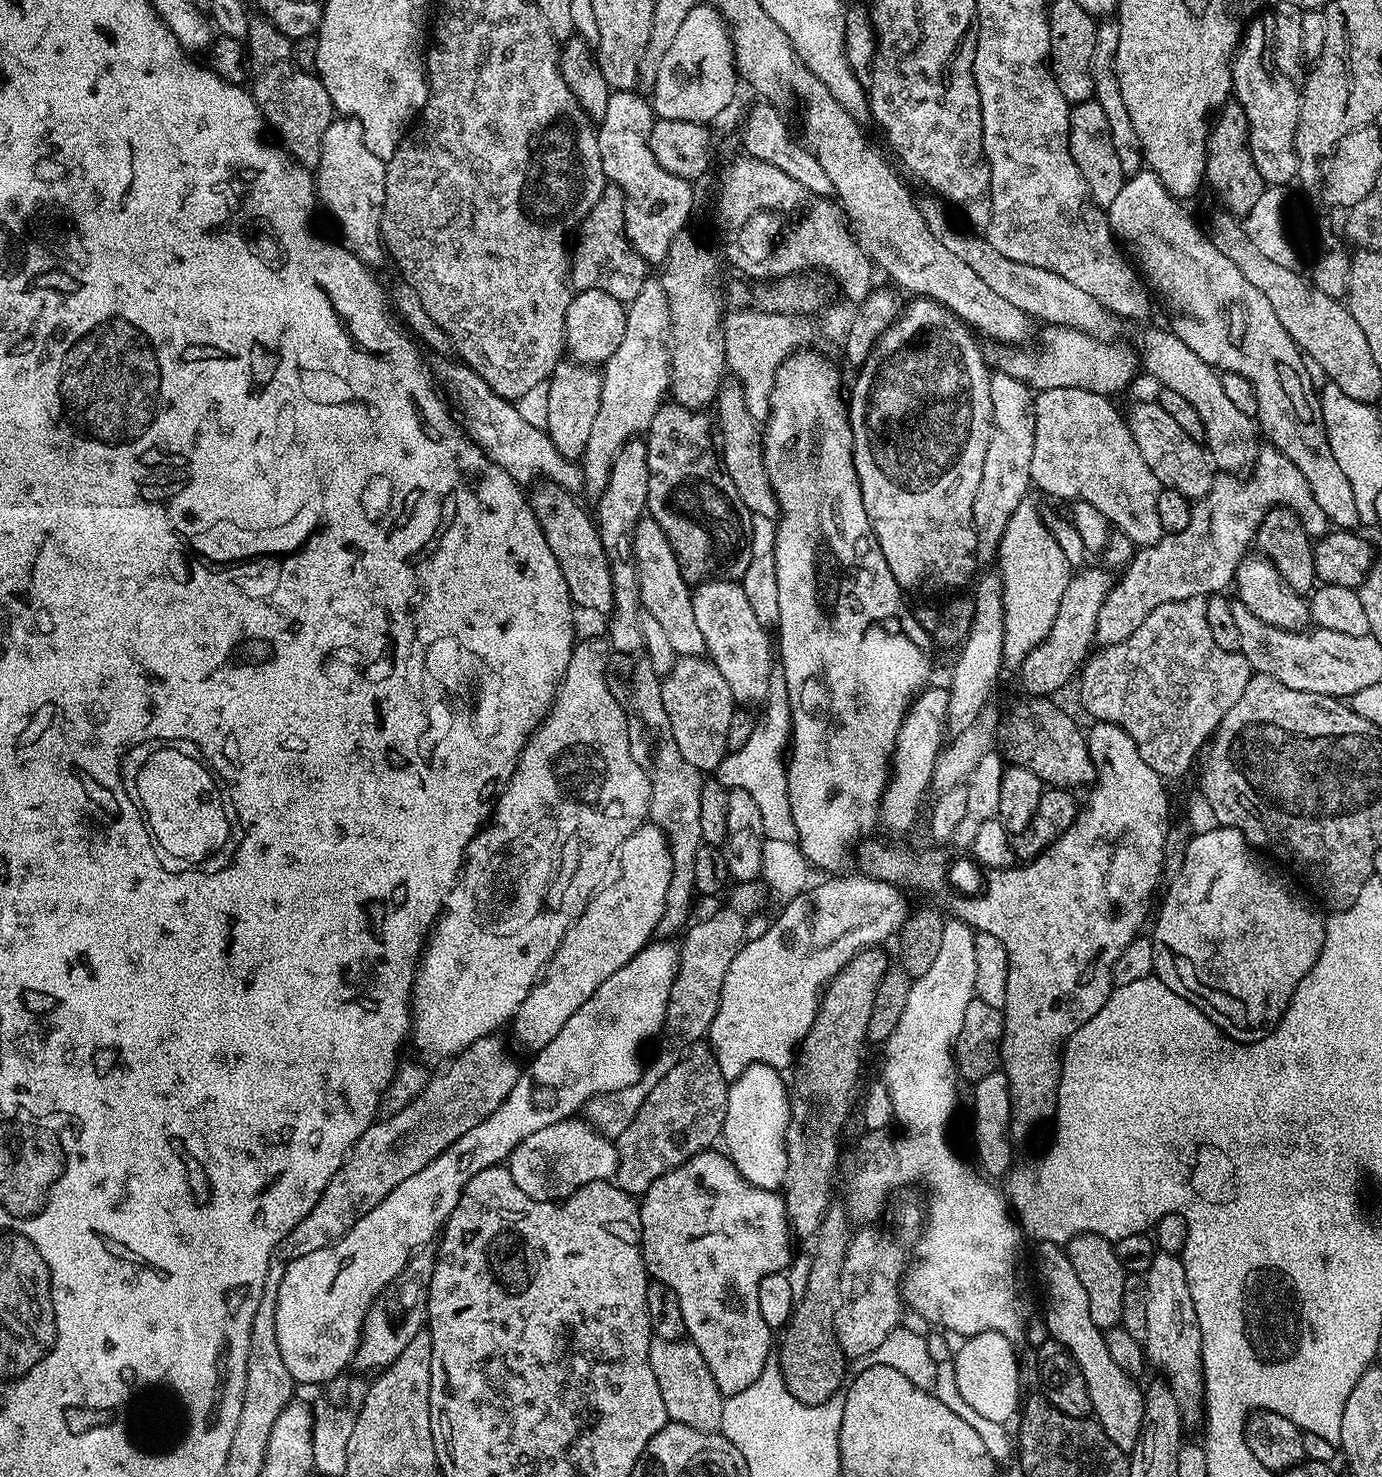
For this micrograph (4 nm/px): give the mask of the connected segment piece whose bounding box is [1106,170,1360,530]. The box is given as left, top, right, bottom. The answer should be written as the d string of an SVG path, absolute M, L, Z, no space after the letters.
M1141 170L1125 179L1122 191L1115 196L1114 202L1110 202L1106 211L1113 232L1127 245L1130 252L1132 247L1131 255L1143 279L1153 289L1156 287L1160 291L1160 296L1172 315L1171 332L1182 338L1182 342L1186 342L1186 346L1190 346L1190 350L1194 350L1194 354L1198 354L1202 362L1212 365L1220 372L1242 374L1242 378L1246 378L1250 386L1254 386L1254 394L1258 398L1255 419L1258 421L1259 431L1268 435L1267 443L1286 454L1286 458L1290 458L1290 462L1294 462L1294 466L1302 470L1302 478L1310 482L1314 502L1322 506L1329 525L1340 530L1355 529L1360 524L1360 519L1358 505L1354 502L1354 490L1330 450L1326 426L1322 422L1320 398L1317 389L1312 387L1310 378L1306 378L1306 370L1302 370L1300 348L1292 341L1290 334L1286 334L1286 326L1278 322L1278 314L1274 314L1270 302L1266 302L1266 294L1262 294L1258 286L1242 278L1242 270L1238 270L1238 266L1234 266L1234 262L1230 262L1230 258L1226 258L1226 254L1216 248L1205 229L1203 232L1192 221L1191 214L1184 207L1181 201L1164 189L1153 172Z

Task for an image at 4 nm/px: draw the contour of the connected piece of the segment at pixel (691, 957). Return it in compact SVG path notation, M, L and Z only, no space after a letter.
M740 882L735 887L731 889L732 897L728 900L732 908L724 908L721 912L714 913L709 920L700 920L696 925L693 923L683 933L684 944L679 945L680 965L676 968L676 977L670 986L668 1009L664 1019L664 1028L672 1031L680 1040L700 1042L707 1037L708 1027L714 1022L714 1014L718 1014L718 1002L726 970L730 970L734 954L746 940L744 937L746 918L759 913L764 894L766 898L765 889L759 883Z

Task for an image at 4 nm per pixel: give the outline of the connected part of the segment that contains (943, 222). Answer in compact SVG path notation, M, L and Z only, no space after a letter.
M921 199L918 204L926 226L930 226L930 230L940 239L942 246L946 246L946 250L952 251L958 259L966 262L966 266L970 266L970 270L974 270L974 274L978 274L978 278L982 278L982 282L990 286L990 290L994 290L1001 298L1006 298L1006 302L1018 306L1018 310L1022 310L1029 318L1044 320L1040 322L1050 326L1063 324L1068 328L1077 328L1080 332L1090 333L1096 340L1112 342L1119 337L1116 335L1120 332L1121 321L1097 300L1090 298L1086 290L1078 290L1078 286L1066 282L1062 274L1006 258L1006 254L1000 254L983 235L971 236L968 232L959 232L944 209L945 201L934 199L936 200Z

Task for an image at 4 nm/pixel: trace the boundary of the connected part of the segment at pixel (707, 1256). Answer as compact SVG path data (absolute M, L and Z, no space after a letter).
M709 1150L694 1154L682 1166L659 1176L644 1191L639 1205L640 1246L644 1249L649 1277L678 1294L687 1339L706 1358L718 1390L725 1398L742 1394L762 1374L770 1362L768 1355L774 1352L774 1330L766 1326L762 1310L758 1310L758 1286L766 1274L785 1271L792 1260L794 1233L788 1223L783 1195L751 1184L723 1151Z

